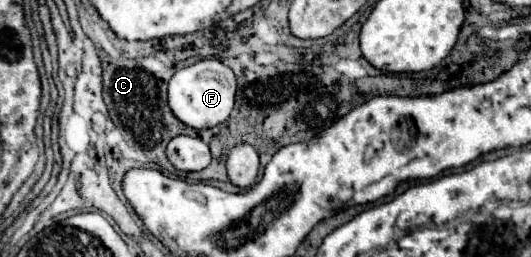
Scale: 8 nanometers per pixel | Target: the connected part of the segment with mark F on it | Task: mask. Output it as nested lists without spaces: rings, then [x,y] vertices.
[[[203,59],[203,61],[197,61],[195,65],[189,65],[177,71],[171,77],[169,107],[181,123],[201,131],[201,129],[209,129],[223,123],[231,115],[235,91],[237,91],[235,73],[217,59]]]

